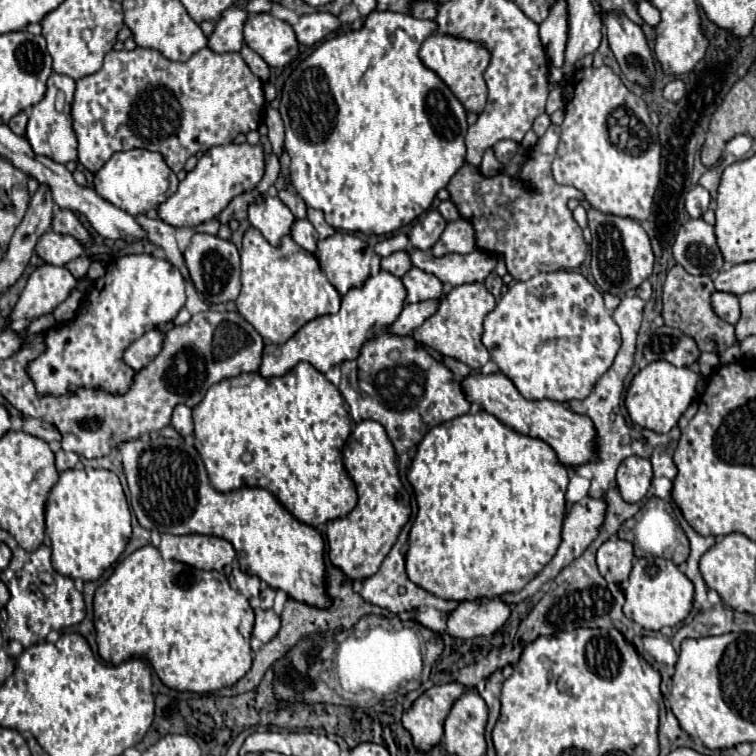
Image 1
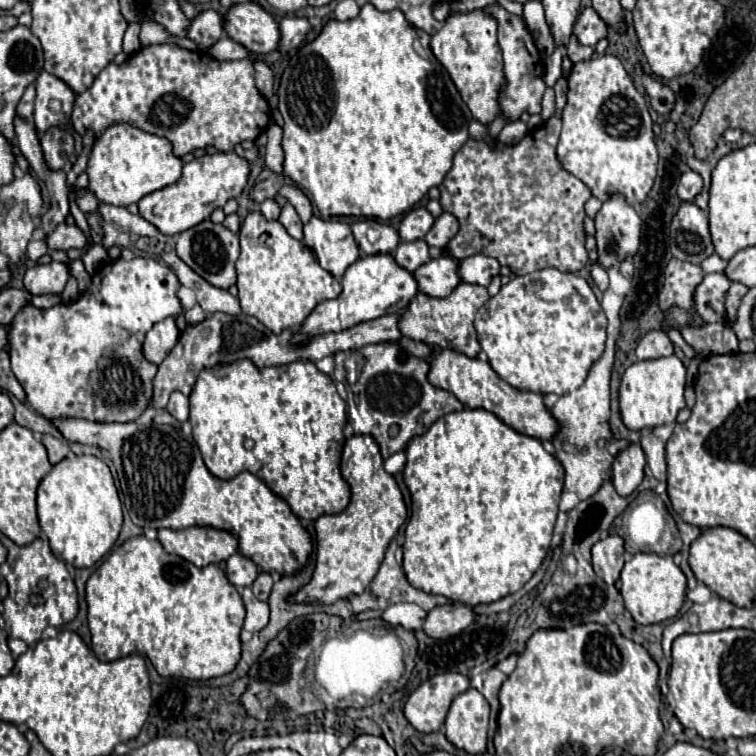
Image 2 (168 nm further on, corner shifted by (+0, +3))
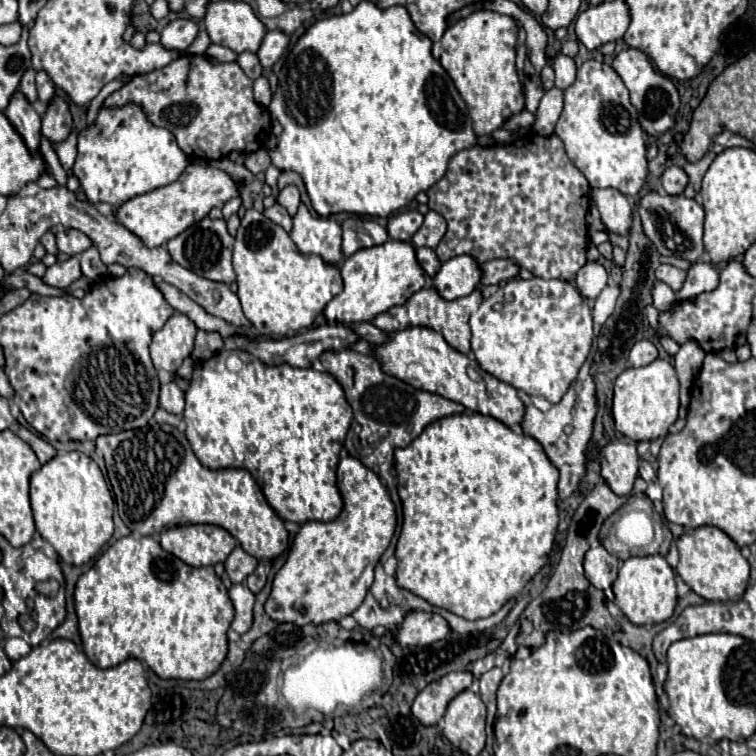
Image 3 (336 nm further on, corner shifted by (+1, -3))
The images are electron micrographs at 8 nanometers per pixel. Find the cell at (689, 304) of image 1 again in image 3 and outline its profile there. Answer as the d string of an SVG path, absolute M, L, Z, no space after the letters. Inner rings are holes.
M662 264L658 270L656 270L656 278L664 284L668 284L674 292L680 290L680 286L684 284L684 278L686 278L686 272L680 270L680 268L674 268L670 264Z

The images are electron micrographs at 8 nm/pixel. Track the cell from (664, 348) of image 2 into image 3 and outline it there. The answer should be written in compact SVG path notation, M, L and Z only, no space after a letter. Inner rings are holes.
M640 340L630 350L630 364L632 366L648 366L658 358L658 350L650 340Z

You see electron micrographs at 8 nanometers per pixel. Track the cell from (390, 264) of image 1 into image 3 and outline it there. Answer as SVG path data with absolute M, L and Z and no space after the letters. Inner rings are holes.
M416 248L416 258L418 258L418 264L422 266L422 270L424 270L426 276L434 276L436 270L440 268L440 262L438 262L434 250L428 250L428 248Z

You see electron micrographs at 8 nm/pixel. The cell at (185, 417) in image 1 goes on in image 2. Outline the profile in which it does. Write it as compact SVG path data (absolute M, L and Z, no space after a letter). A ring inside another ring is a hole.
M173 392L167 404L167 412L175 416L179 422L185 422L189 418L189 398L181 392Z

